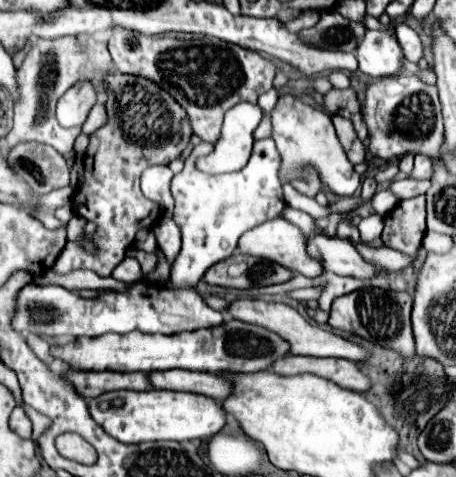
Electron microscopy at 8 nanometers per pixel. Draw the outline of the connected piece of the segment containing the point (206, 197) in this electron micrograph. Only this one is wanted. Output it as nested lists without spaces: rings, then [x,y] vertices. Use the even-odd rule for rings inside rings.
[[[266,137],[254,141],[248,167],[226,175],[208,175],[196,167],[196,159],[200,155],[208,155],[210,151],[212,143],[200,143],[194,147],[184,169],[172,179],[172,197],[176,201],[174,221],[182,229],[182,249],[170,271],[172,289],[196,287],[208,267],[236,251],[242,233],[272,217],[278,217],[284,209],[282,183],[278,179],[282,161],[274,139]]]

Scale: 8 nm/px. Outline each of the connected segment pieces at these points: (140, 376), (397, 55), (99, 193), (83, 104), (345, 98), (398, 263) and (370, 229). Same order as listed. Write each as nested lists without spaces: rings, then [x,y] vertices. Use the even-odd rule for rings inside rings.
[[[74,371],[66,373],[64,379],[74,383],[80,395],[98,397],[108,391],[148,391],[152,389],[146,373],[116,373],[116,371]]]
[[[366,31],[358,45],[360,71],[372,77],[392,77],[402,71],[404,51],[396,35],[388,31]]]
[[[112,71],[104,77],[102,85],[110,97],[110,103],[106,103],[108,123],[90,135],[88,151],[96,151],[92,175],[88,183],[84,183],[82,199],[78,201],[78,195],[74,197],[76,213],[94,221],[96,231],[86,235],[84,241],[66,243],[52,267],[52,271],[60,275],[76,269],[90,269],[102,277],[112,275],[114,267],[126,257],[126,249],[134,243],[140,223],[150,217],[156,207],[156,203],[140,191],[142,171],[150,165],[164,165],[180,157],[192,135],[192,127],[186,123],[186,111],[172,101],[172,95],[156,81]],[[80,205],[86,205],[86,209],[80,209]],[[84,243],[92,243],[94,251],[88,251]]]
[[[80,81],[60,97],[56,105],[56,119],[62,127],[80,127],[84,125],[94,103],[96,103],[94,87],[88,81]]]
[[[330,89],[324,95],[322,107],[330,115],[340,115],[344,119],[350,119],[358,137],[364,141],[368,137],[368,133],[364,129],[364,121],[360,121],[360,105],[358,103],[360,101],[352,89]]]
[[[356,245],[356,249],[364,255],[364,259],[368,259],[368,261],[372,261],[378,267],[388,269],[388,271],[400,271],[400,269],[408,267],[410,263],[414,263],[416,257],[418,257],[418,255],[406,255],[402,251],[394,251],[390,247],[370,249],[370,247],[364,247],[364,245]]]
[[[374,213],[374,215],[370,215],[370,217],[364,217],[364,219],[358,223],[358,231],[360,231],[360,237],[362,237],[364,241],[372,241],[372,239],[380,237],[382,229],[384,229],[384,217],[378,215],[378,213]]]

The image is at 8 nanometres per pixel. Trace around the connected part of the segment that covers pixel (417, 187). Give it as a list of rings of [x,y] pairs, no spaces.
[[[402,179],[402,181],[390,183],[390,189],[398,195],[398,199],[412,199],[416,195],[426,193],[430,189],[430,181],[428,179],[424,179],[424,181],[420,181],[420,179],[414,179],[414,181]]]

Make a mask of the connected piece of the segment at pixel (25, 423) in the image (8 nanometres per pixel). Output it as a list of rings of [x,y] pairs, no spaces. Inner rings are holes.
[[[16,407],[10,415],[10,429],[20,435],[22,439],[30,439],[32,437],[32,423],[26,417],[26,413],[22,411],[22,407]]]

